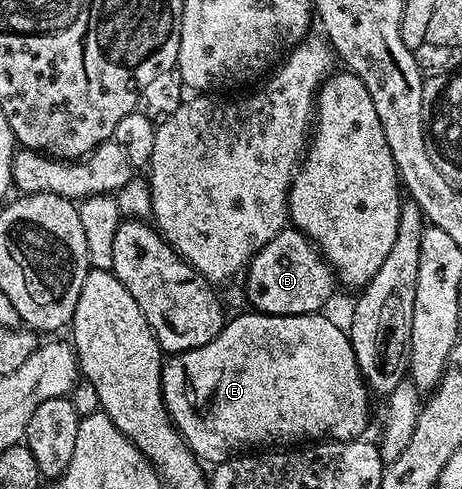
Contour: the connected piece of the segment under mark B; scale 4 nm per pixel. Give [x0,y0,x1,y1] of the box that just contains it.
[245,226,337,316]

